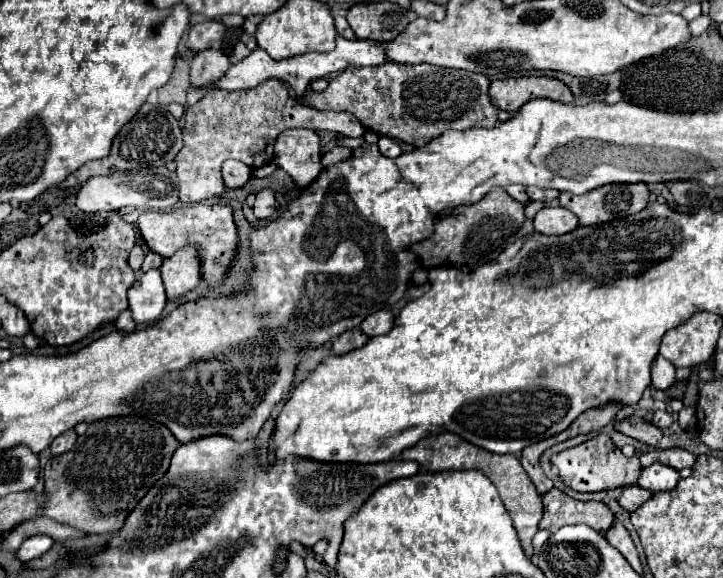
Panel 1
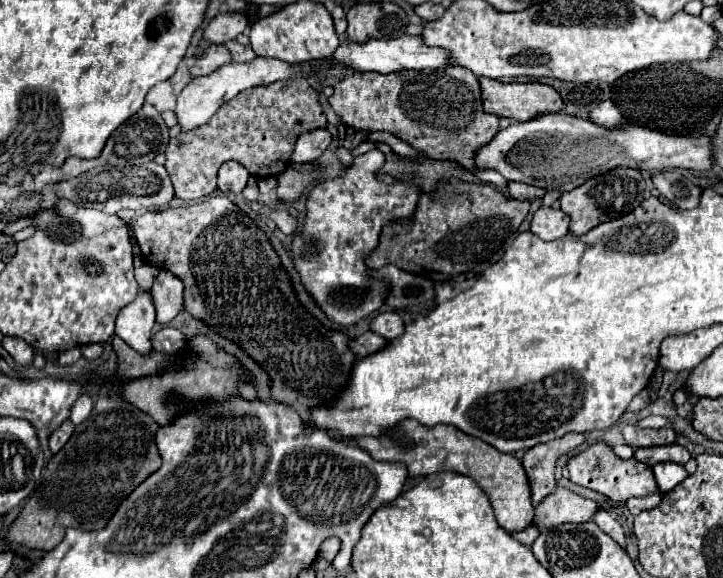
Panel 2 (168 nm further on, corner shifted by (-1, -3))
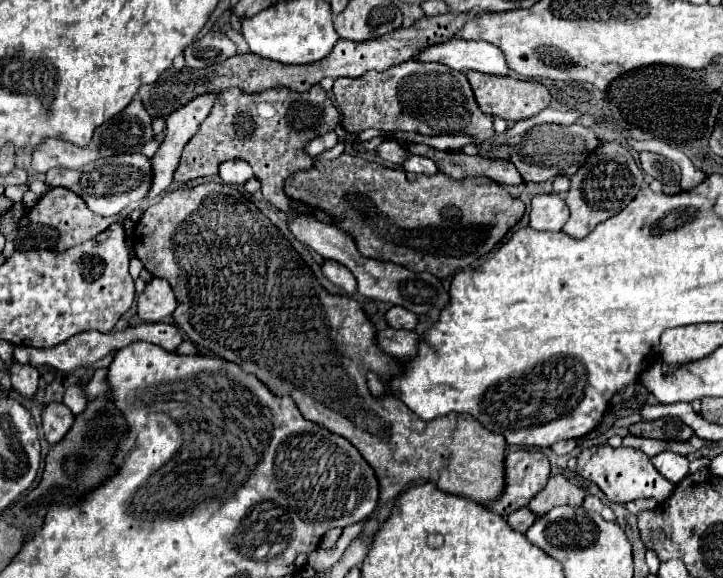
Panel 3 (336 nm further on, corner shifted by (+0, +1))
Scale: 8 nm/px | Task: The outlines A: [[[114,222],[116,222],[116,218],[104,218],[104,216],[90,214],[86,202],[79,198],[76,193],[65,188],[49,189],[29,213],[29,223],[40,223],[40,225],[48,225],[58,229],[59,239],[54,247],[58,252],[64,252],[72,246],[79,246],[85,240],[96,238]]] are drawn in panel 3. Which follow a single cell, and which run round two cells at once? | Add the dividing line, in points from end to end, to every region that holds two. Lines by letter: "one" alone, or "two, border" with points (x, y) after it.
A: one

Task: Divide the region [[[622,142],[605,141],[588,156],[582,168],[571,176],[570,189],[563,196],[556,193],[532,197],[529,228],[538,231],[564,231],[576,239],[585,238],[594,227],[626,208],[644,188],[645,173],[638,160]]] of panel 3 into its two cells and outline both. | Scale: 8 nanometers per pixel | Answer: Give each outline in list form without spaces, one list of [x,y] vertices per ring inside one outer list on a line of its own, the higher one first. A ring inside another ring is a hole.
[[[605,141],[588,156],[582,168],[571,176],[570,189],[563,195],[569,208],[569,218],[562,231],[568,236],[585,238],[595,226],[626,208],[639,190],[644,188],[645,173],[628,148],[622,142]]]
[[[556,193],[532,197],[529,228],[538,231],[560,231],[569,218],[564,196]]]

